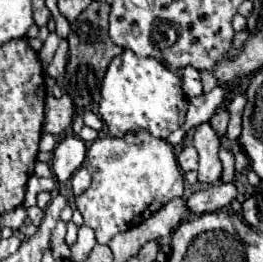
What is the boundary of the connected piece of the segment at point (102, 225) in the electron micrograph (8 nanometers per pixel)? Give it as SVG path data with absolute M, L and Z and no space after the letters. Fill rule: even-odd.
M145 131L123 139L103 137L101 141L93 141L87 151L87 165L93 183L81 197L75 197L75 207L83 215L85 225L95 229L97 241L103 245L115 233L139 225L173 197L183 195L183 177L173 147Z

